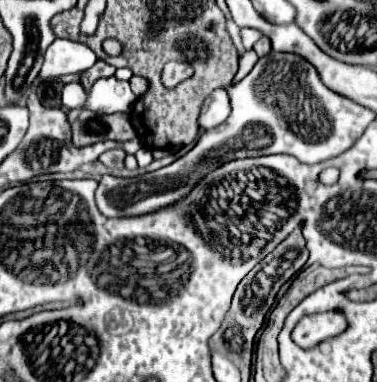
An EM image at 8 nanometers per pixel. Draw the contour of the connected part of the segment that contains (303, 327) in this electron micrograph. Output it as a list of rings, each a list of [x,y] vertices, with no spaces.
[[[340,311],[314,313],[314,315],[306,315],[298,321],[298,325],[292,331],[292,339],[302,349],[312,349],[318,343],[346,331],[346,327],[348,327],[346,317],[342,317]]]

